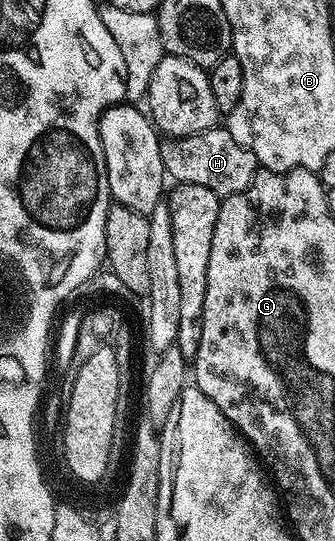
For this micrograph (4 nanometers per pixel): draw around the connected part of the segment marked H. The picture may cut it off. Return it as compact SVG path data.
M216 126L191 136L167 138L161 143L161 162L164 173L179 184L205 186L220 198L243 192L255 181L255 156L229 134L226 127Z

